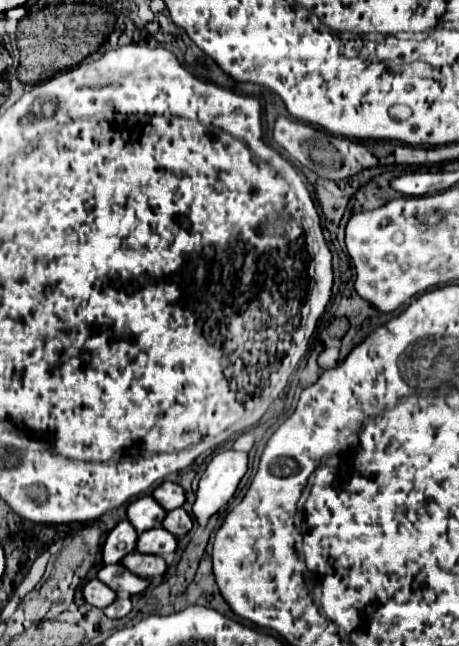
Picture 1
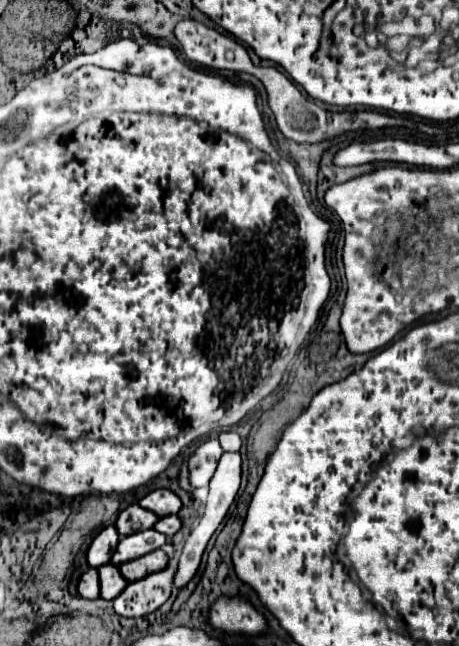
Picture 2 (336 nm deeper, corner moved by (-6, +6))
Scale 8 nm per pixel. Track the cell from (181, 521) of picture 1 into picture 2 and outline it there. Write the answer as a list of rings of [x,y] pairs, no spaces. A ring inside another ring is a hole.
[[[164,516],[164,518],[160,518],[158,522],[156,522],[156,526],[154,526],[154,530],[158,530],[160,534],[164,534],[164,536],[174,536],[178,530],[180,530],[180,518],[178,516]]]

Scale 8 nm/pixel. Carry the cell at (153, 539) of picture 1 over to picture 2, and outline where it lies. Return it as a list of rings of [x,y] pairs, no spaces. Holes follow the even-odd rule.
[[[144,530],[144,532],[136,532],[128,538],[122,538],[112,554],[112,564],[120,566],[124,562],[136,560],[152,550],[158,550],[166,544],[166,536],[156,532],[156,530]]]

